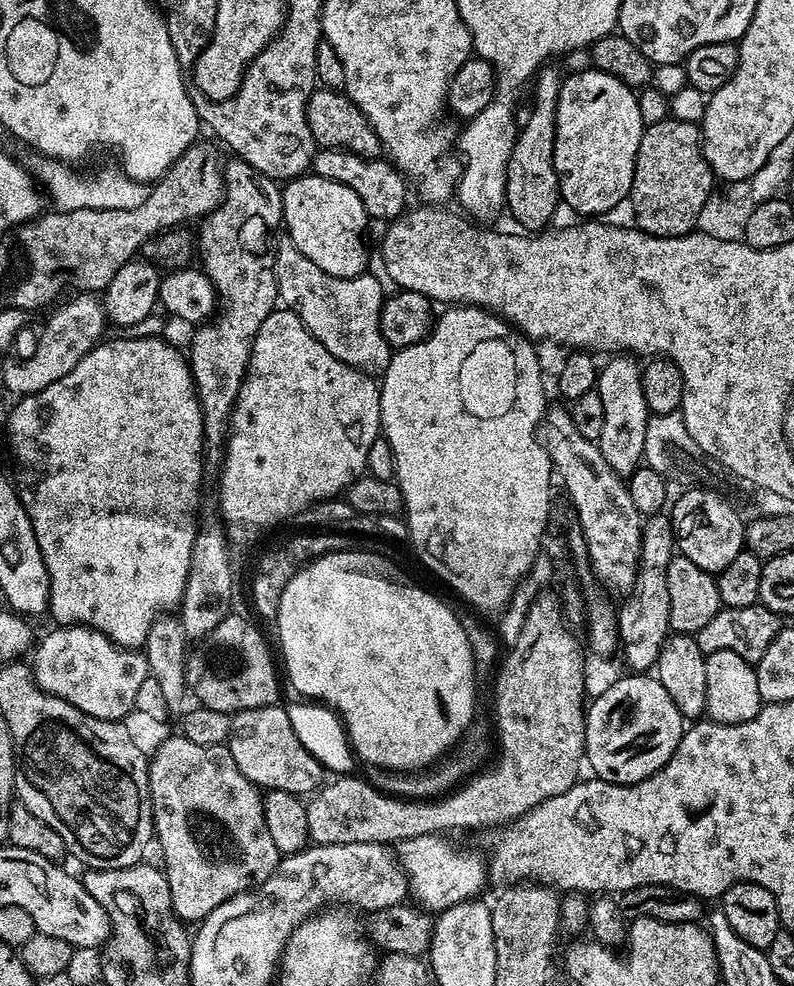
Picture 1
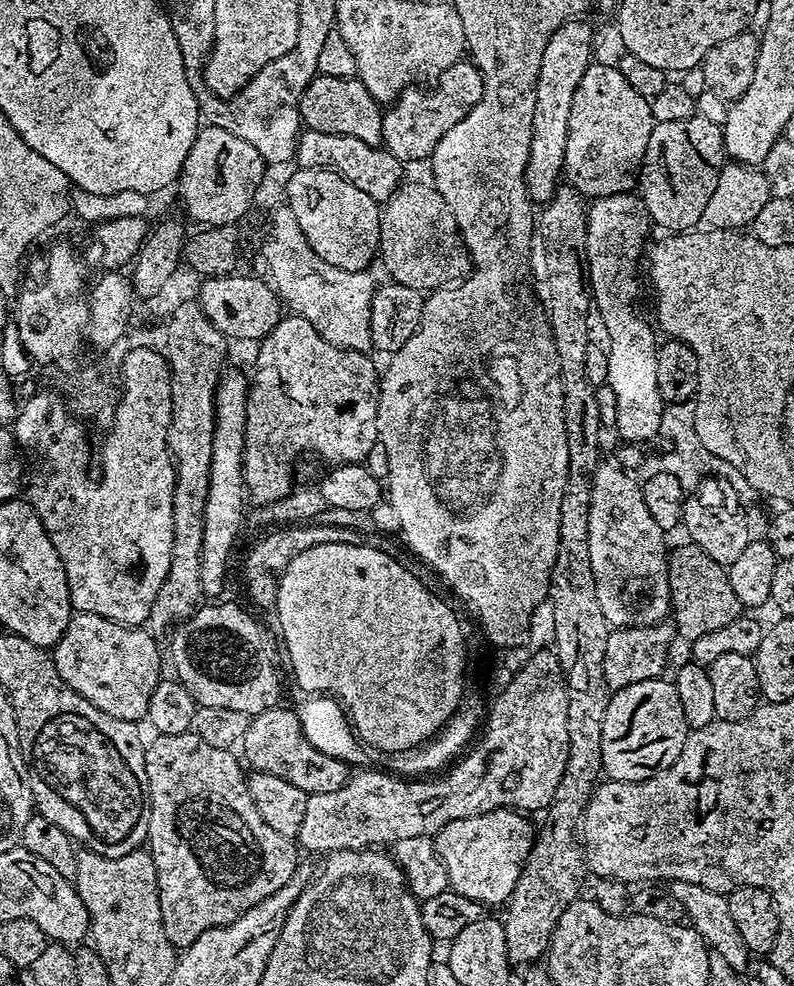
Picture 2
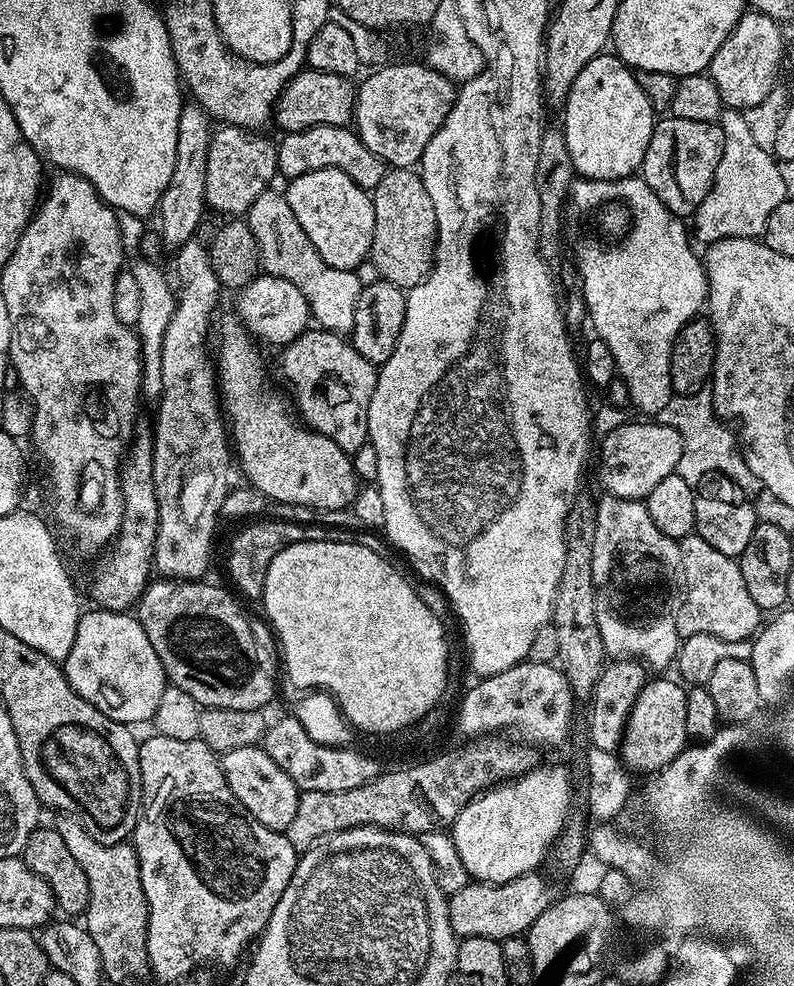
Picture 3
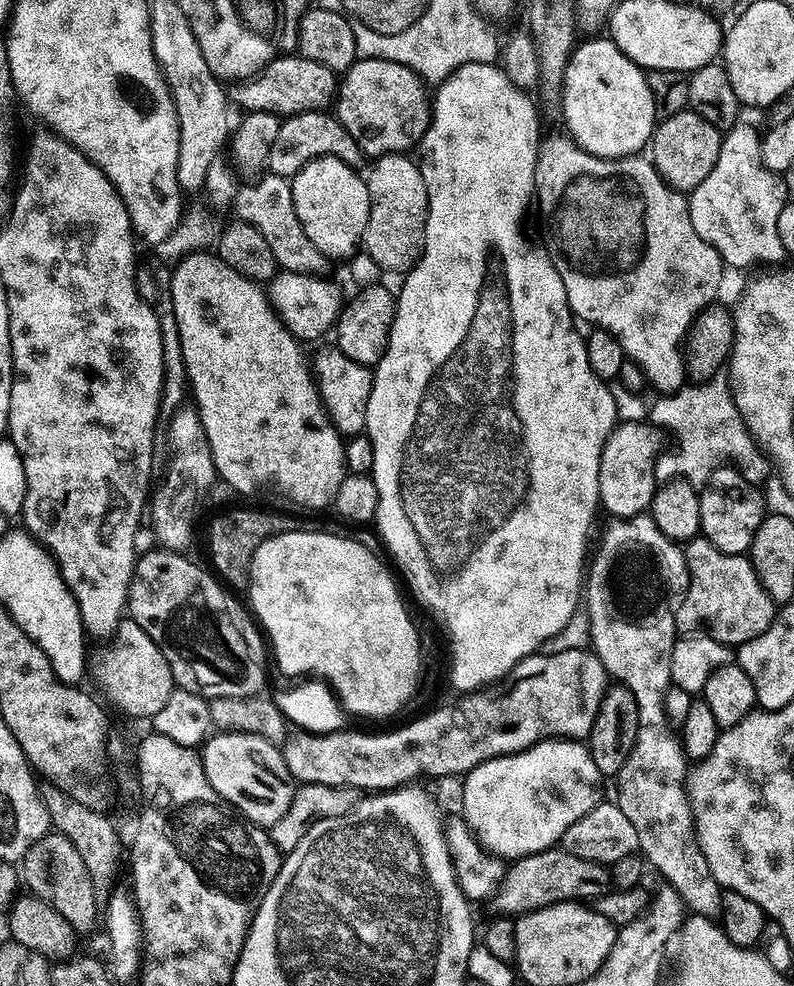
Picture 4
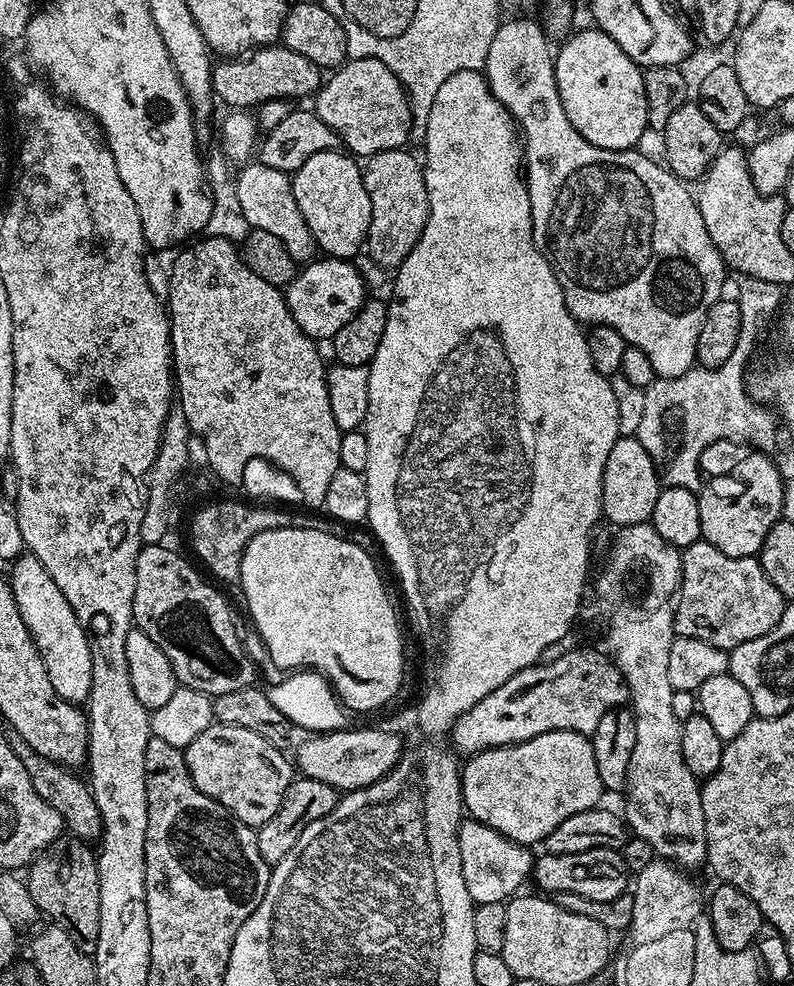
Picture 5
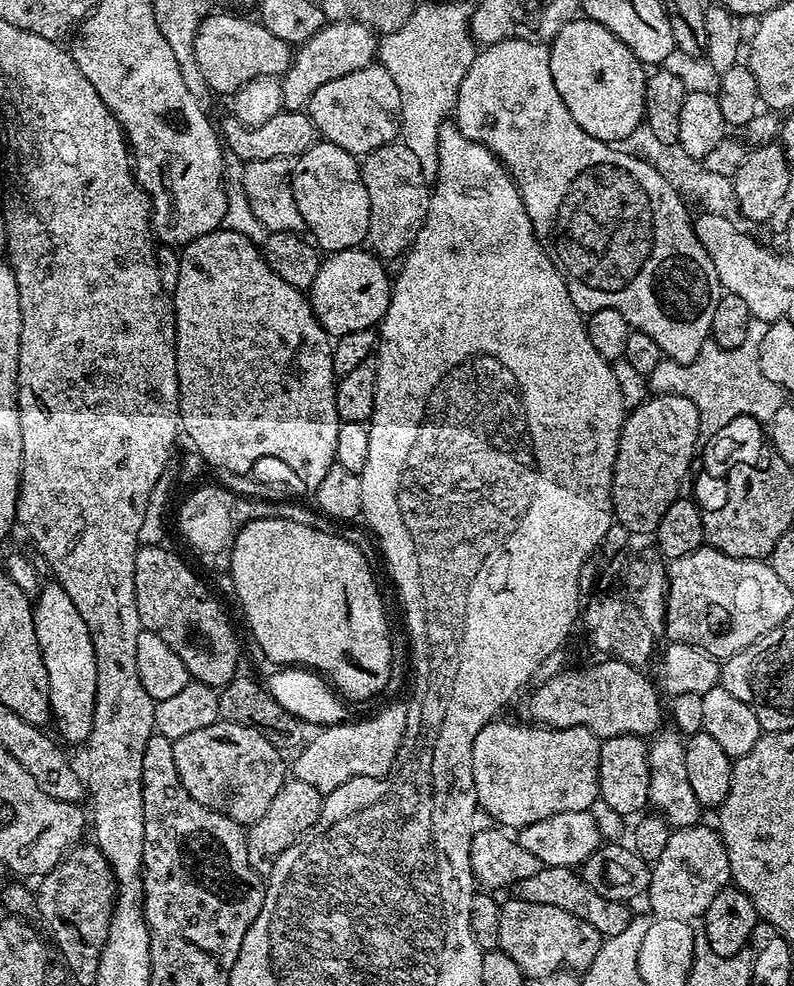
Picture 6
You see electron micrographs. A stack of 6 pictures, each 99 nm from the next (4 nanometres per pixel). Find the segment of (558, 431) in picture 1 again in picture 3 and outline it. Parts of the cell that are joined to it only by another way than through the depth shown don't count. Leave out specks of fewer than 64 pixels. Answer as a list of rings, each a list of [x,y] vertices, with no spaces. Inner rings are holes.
[[[609,494],[596,500],[596,529],[594,530],[594,590],[598,630],[602,634],[605,653],[612,658],[639,660],[652,668],[664,668],[673,663],[681,637],[676,629],[676,615],[682,599],[680,545],[671,540],[650,518],[647,503],[627,500]]]

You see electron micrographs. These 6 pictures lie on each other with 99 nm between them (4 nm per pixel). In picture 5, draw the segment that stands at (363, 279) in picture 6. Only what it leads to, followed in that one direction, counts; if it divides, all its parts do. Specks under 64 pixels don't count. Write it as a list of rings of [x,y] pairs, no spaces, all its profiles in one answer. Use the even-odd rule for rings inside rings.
[[[317,258],[305,263],[297,271],[295,278],[283,289],[283,294],[288,303],[290,314],[294,318],[294,322],[298,322],[298,326],[302,326],[305,334],[311,340],[317,342],[323,342],[324,340],[324,342],[328,342],[331,341],[334,334],[338,334],[338,330],[342,330],[342,326],[346,326],[346,322],[350,322],[358,314],[358,310],[366,299],[366,285],[352,260]]]

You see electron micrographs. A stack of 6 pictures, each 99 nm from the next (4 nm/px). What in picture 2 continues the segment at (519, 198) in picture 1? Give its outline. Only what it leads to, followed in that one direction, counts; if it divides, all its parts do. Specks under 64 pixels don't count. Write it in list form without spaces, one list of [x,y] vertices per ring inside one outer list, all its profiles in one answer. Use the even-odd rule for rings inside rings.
[[[573,18],[565,22],[554,34],[550,34],[550,42],[546,42],[546,50],[542,50],[542,66],[538,66],[538,82],[534,94],[534,126],[530,130],[530,156],[526,158],[526,190],[533,205],[542,206],[555,194],[562,180],[564,155],[566,154],[566,134],[570,106],[574,106],[574,90],[578,90],[578,82],[582,82],[582,74],[586,74],[588,65],[593,63],[592,28],[584,18]]]

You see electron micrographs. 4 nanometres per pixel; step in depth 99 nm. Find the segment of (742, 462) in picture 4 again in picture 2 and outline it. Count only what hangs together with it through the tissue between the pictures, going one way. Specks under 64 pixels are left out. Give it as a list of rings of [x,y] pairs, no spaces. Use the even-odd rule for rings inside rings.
[[[669,404],[665,407],[662,423],[659,427],[659,437],[669,440],[672,443],[672,454],[658,454],[650,456],[643,460],[642,464],[633,469],[633,476],[641,484],[654,478],[660,473],[668,473],[681,482],[686,490],[696,487],[703,478],[709,476],[718,476],[721,480],[730,482],[734,486],[734,490],[741,494],[749,491],[746,478],[742,478],[742,474],[738,470],[734,470],[734,466],[730,466],[730,462],[724,462],[722,458],[718,458],[704,448],[702,442],[698,438],[698,434],[692,425],[692,409],[688,404]]]

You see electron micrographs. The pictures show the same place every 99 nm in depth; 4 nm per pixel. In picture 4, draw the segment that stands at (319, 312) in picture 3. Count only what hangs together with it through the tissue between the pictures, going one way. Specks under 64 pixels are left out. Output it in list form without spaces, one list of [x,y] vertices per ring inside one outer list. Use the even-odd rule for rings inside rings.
[[[264,174],[245,184],[248,185],[241,187],[235,195],[235,215],[254,226],[258,234],[266,238],[270,254],[274,254],[277,265],[283,271],[323,277],[323,272],[330,267],[330,261],[322,254],[322,250],[318,250],[318,246],[314,246],[314,242],[310,242],[310,238],[306,238],[306,230],[302,230],[302,222],[298,222],[289,177]]]

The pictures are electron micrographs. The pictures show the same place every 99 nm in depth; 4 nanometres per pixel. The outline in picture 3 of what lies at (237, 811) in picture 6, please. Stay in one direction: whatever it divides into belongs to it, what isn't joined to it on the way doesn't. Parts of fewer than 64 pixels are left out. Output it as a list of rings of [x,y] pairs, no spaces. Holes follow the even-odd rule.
[[[254,744],[223,753],[220,765],[230,790],[234,790],[234,798],[238,798],[238,802],[242,802],[242,806],[246,806],[246,810],[250,814],[254,814],[254,818],[258,818],[258,822],[262,822],[262,826],[275,832],[287,833],[290,822],[294,822],[294,813],[298,810],[301,794],[300,789],[290,778],[290,774],[286,774],[286,770],[282,770],[282,766],[278,766],[278,762],[274,762],[274,758],[270,758],[270,754],[266,754],[263,747]]]

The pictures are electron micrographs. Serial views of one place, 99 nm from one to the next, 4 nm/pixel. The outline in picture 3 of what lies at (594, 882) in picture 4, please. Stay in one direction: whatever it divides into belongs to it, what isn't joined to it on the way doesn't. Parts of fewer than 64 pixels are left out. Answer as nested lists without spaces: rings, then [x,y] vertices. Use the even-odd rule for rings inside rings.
[[[539,871],[527,872],[505,884],[469,882],[466,886],[462,886],[462,890],[451,893],[448,896],[448,913],[450,914],[450,924],[456,931],[457,937],[478,936],[502,941],[511,936],[525,935],[529,926],[538,918],[538,914],[545,912],[558,899],[558,891],[556,892],[555,886],[546,877],[540,875]]]

